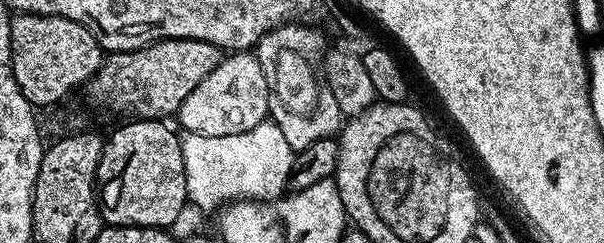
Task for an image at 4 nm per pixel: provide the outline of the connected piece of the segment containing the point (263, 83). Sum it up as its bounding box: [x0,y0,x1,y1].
[176,51,270,136]

